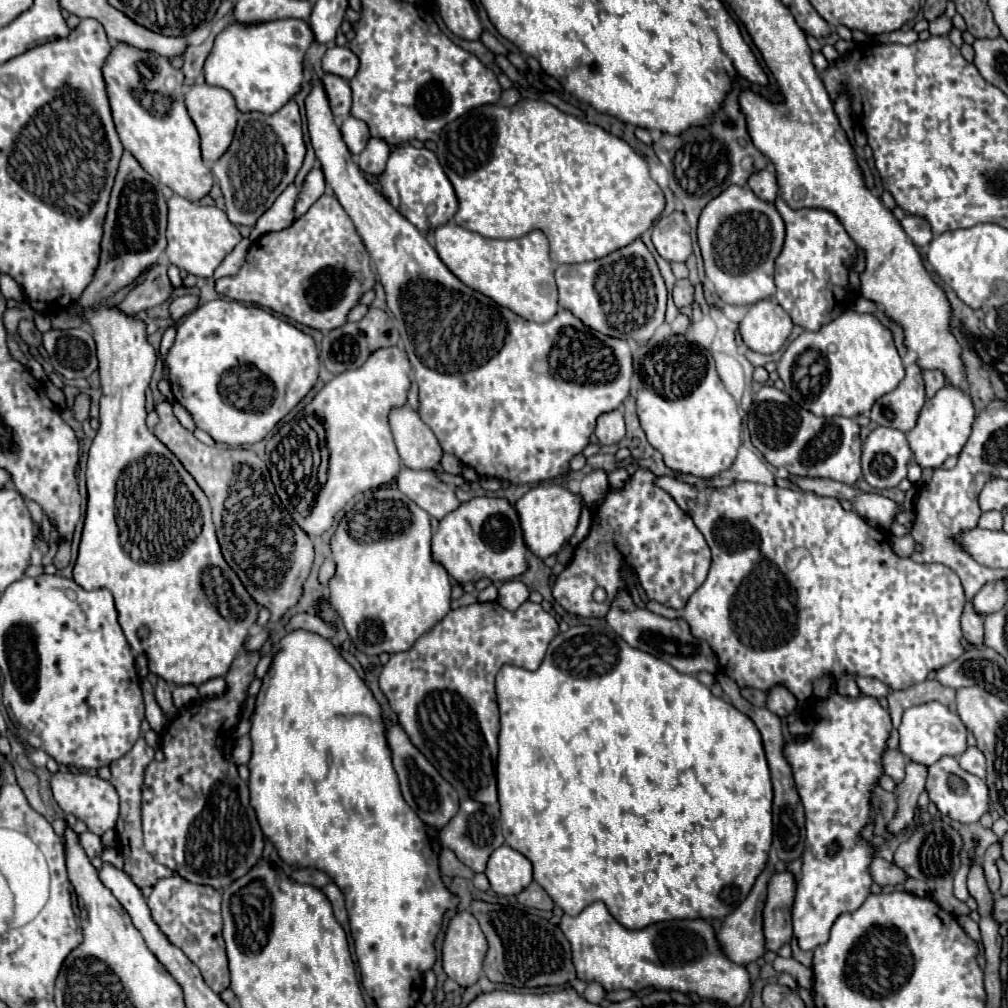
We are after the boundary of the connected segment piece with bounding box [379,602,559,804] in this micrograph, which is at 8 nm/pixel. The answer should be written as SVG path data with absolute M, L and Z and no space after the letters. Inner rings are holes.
M477 602L451 610L431 632L421 636L407 652L391 654L385 664L379 686L397 714L401 728L413 746L433 764L433 768L459 792L461 798L473 798L481 804L497 802L495 756L499 736L499 710L495 696L495 676L503 664L517 664L527 670L539 668L549 642L557 636L559 626L541 604L525 602L515 612L501 608L497 602Z

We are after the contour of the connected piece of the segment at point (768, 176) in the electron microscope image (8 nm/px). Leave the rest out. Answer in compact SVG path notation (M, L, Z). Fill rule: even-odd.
M767 168L759 170L759 172L753 172L747 180L749 188L761 198L761 200L767 200L769 204L775 202L777 194L779 194L779 188L777 188L777 180L775 180L775 174Z

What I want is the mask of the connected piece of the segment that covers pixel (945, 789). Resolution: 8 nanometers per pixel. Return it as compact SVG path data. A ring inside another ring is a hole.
M943 756L939 762L929 766L925 790L929 794L929 800L937 806L937 810L957 822L965 822L965 824L977 822L987 812L987 806L989 806L987 784L981 778L965 772L957 764L957 758L953 758L953 756Z

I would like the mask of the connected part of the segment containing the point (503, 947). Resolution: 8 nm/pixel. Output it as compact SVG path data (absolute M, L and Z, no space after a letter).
M481 900L471 904L471 914L477 918L489 942L483 972L491 982L505 982L515 988L541 988L563 986L575 980L571 946L559 926L515 906L487 904Z

